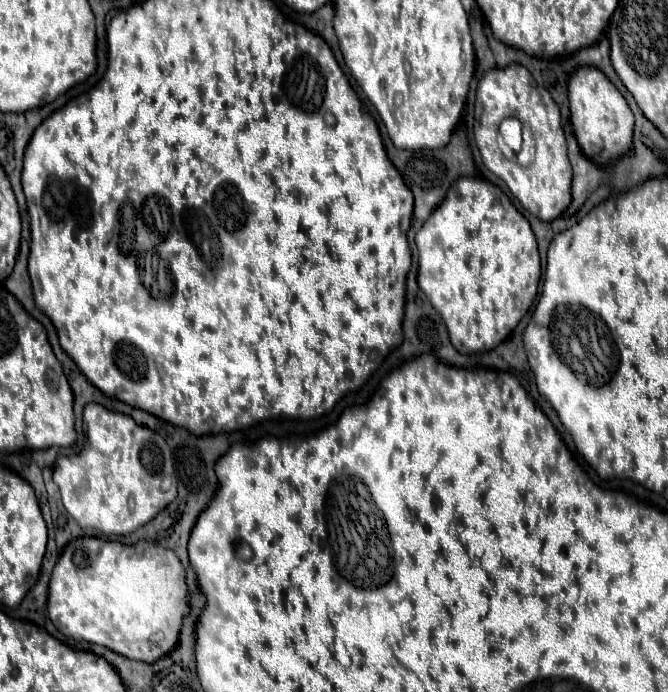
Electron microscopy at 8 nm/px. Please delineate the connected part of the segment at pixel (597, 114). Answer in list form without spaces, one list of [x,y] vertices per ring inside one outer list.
[[[594,66],[578,68],[568,80],[568,102],[570,102],[570,122],[574,126],[574,136],[582,152],[600,166],[622,156],[632,146],[634,116],[618,92],[618,88]]]

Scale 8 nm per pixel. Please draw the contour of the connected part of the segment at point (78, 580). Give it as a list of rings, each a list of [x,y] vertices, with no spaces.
[[[76,538],[64,548],[48,586],[48,616],[64,636],[106,646],[140,662],[154,662],[176,646],[186,612],[188,588],[184,566],[172,550],[164,550],[150,542],[124,546],[100,538]]]

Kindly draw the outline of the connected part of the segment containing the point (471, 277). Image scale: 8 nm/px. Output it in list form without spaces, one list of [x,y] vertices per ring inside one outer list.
[[[458,178],[448,188],[444,202],[440,202],[434,214],[430,214],[430,218],[418,230],[416,246],[420,254],[418,286],[434,310],[442,316],[450,334],[450,342],[462,354],[486,352],[506,340],[520,318],[528,312],[538,292],[542,266],[536,236],[528,220],[516,210],[510,198],[484,178]]]

